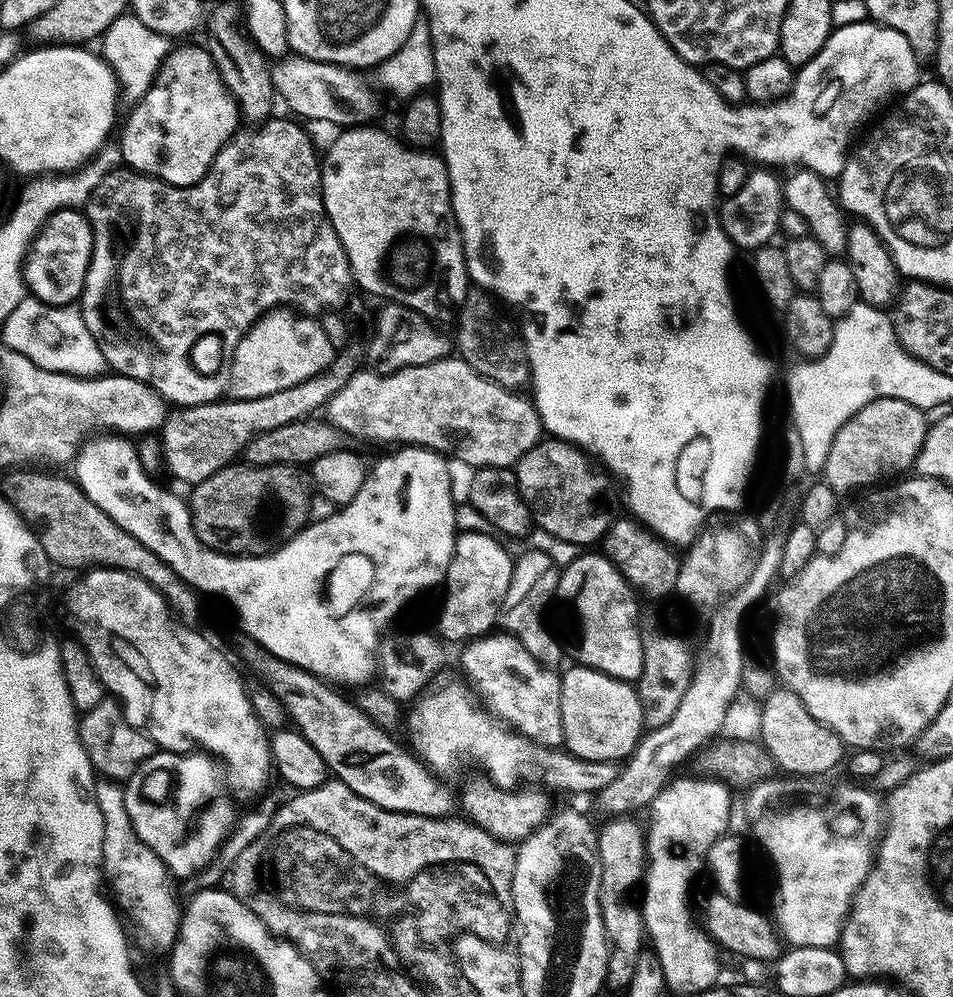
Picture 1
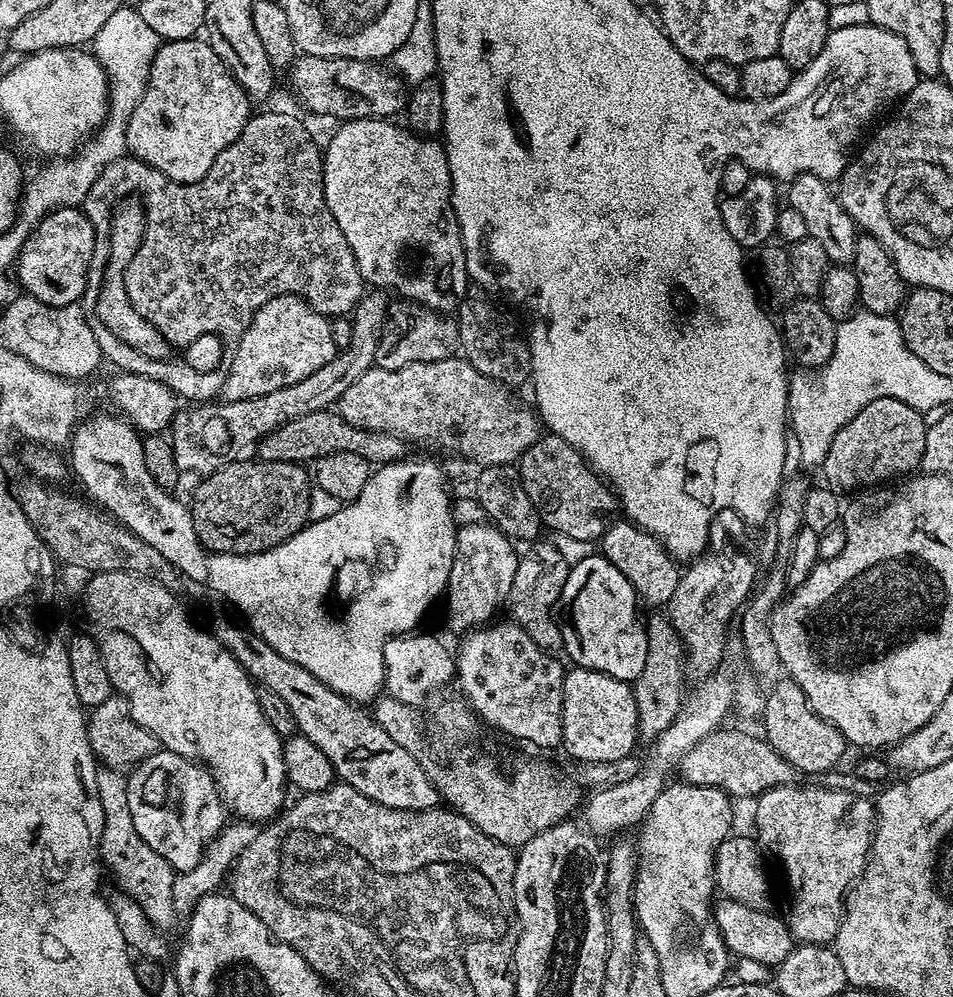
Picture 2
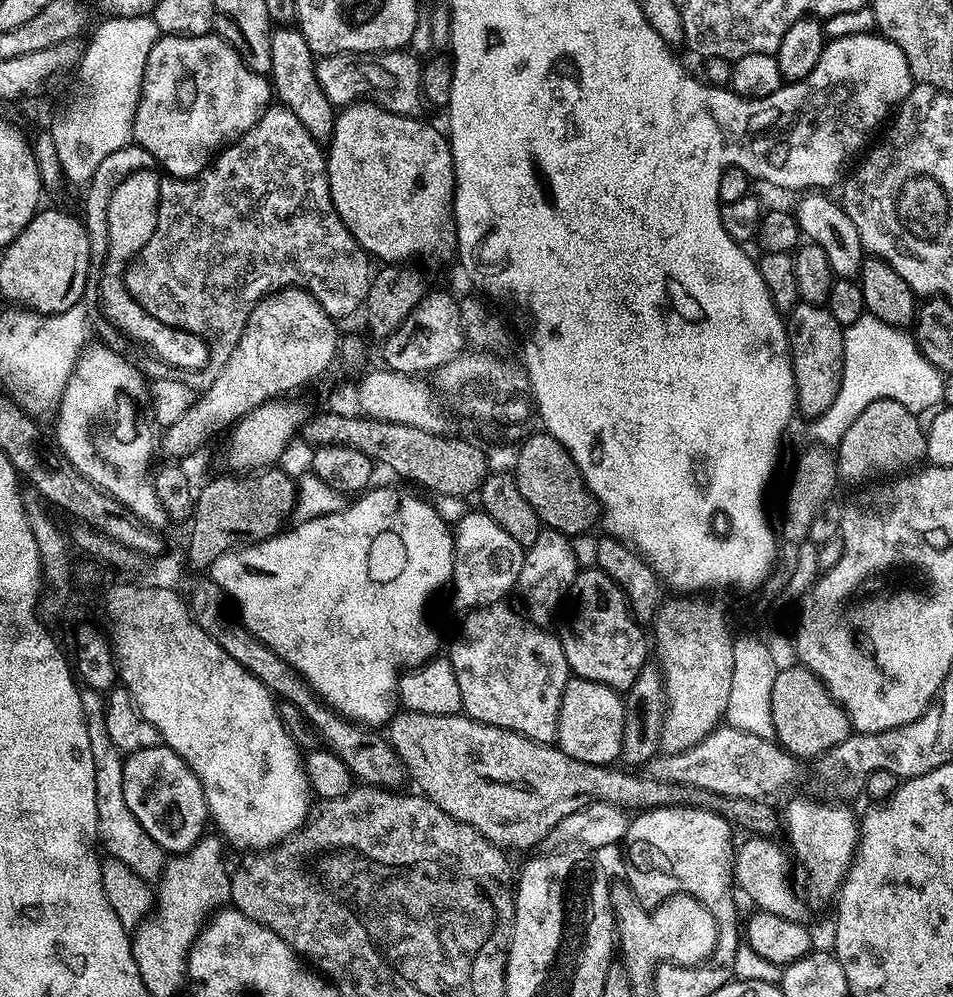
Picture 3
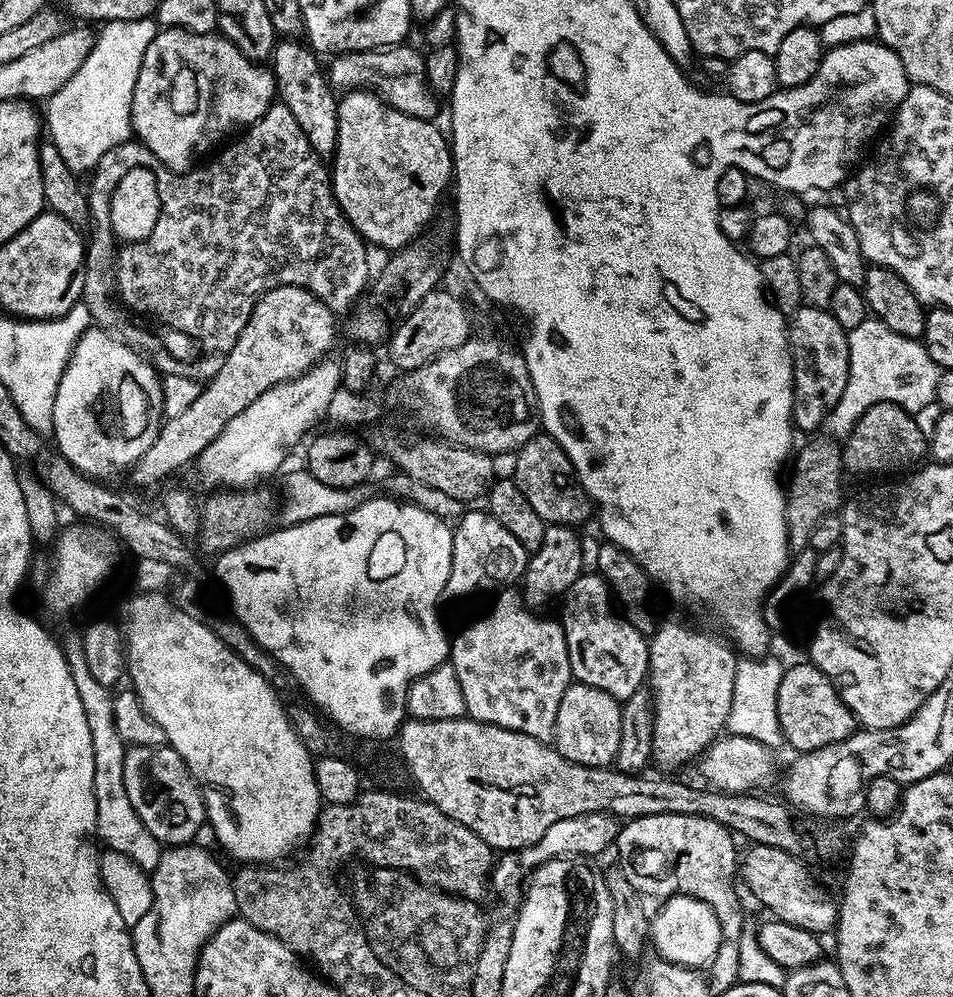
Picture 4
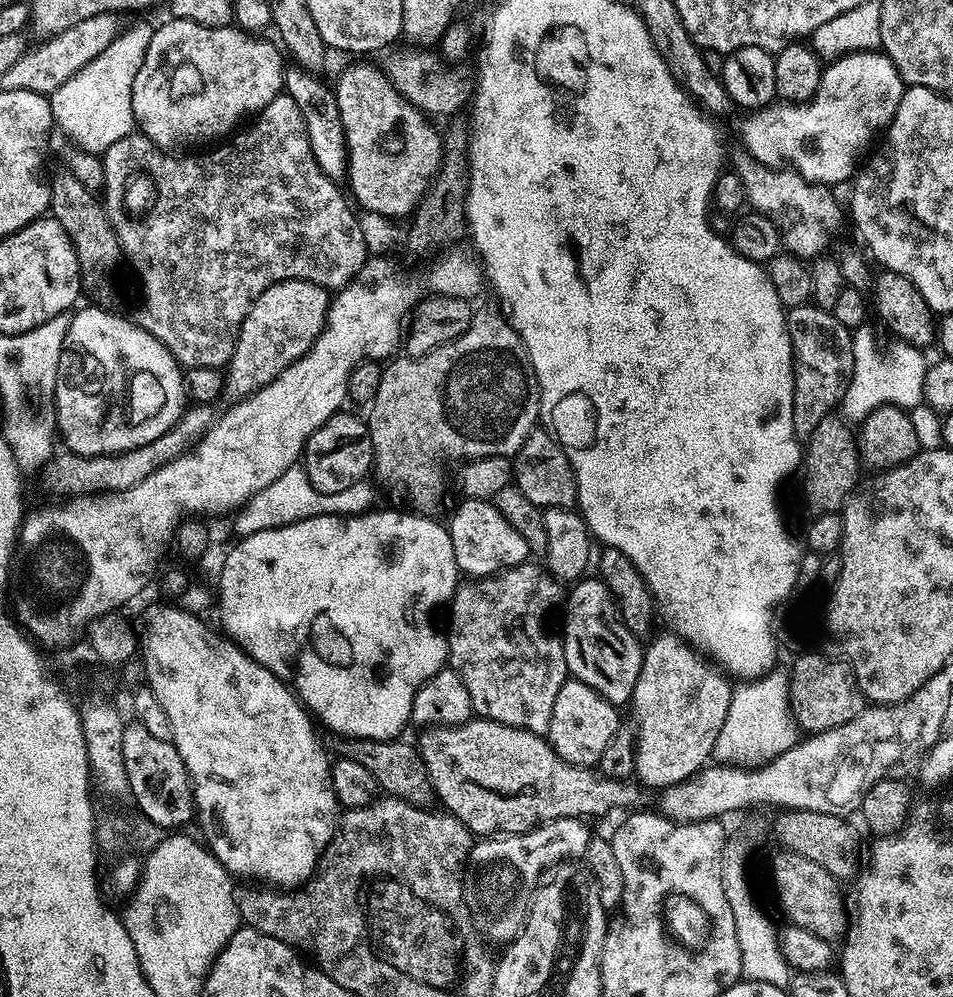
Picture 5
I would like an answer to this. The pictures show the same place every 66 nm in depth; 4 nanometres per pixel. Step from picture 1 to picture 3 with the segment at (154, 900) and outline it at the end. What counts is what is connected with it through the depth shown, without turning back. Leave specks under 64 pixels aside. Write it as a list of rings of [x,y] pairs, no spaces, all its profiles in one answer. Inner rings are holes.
[[[84,690],[80,693],[82,710],[84,711],[85,726],[88,727],[90,734],[90,754],[94,754],[94,802],[98,806],[98,826],[96,835],[99,843],[104,843],[104,848],[108,851],[107,855],[111,859],[125,863],[126,866],[138,874],[147,882],[159,881],[164,873],[166,865],[166,853],[150,834],[134,818],[134,810],[126,806],[126,790],[124,789],[124,762],[125,757],[110,742],[110,734],[106,734],[104,725],[104,706],[105,697],[101,693],[91,690]]]

